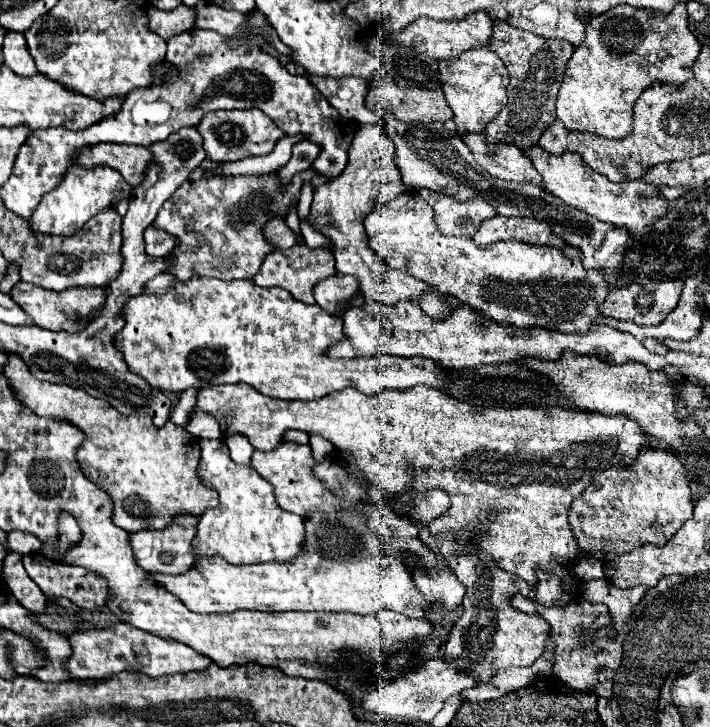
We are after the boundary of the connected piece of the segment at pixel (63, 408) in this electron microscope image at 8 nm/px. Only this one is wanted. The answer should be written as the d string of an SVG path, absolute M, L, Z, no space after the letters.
M9 356L9 364L5 366L5 376L9 376L9 382L13 384L13 390L17 392L17 398L29 406L37 416L49 416L49 418L61 418L77 424L85 434L85 444L77 452L77 460L83 468L83 472L113 498L113 522L121 526L127 532L141 532L141 530L163 530L167 528L177 514L191 514L201 516L207 508L217 506L217 492L209 488L201 476L197 476L197 466L201 458L199 438L189 436L183 426L175 426L167 422L163 428L155 428L149 416L121 416L109 402L89 396L87 392L81 392L79 388L71 388L67 384L49 384L37 380L29 368L25 368L25 362L19 356Z

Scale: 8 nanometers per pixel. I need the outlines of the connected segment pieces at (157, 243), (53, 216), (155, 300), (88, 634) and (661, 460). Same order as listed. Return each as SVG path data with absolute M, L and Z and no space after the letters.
M149 226L145 230L145 250L149 250L151 256L169 256L177 246L177 238L173 238L169 232Z
M79 166L67 168L61 184L47 192L39 206L35 208L31 216L33 228L45 234L61 234L61 236L71 236L83 228L83 224L93 218L101 208L115 206L119 200L129 198L133 192L131 184L113 168L109 166L97 166L93 170L85 170Z
M163 272L159 276L155 276L153 280L149 280L145 284L145 290L137 296L131 296L123 308L121 308L121 318L125 320L125 326L121 332L117 332L113 336L113 346L123 352L127 364L129 364L129 370L133 374L139 374L143 376L149 384L153 384L153 388L161 388L161 390L171 390L171 392L183 392L187 388L205 388L205 386L217 386L217 384L237 384L237 382L245 382L249 386L253 386L255 390L259 390L261 394L265 396L271 396L271 398L281 398L281 400L317 400L317 398L323 398L331 392L337 392L337 390L343 390L347 386L351 388L357 388L359 392L363 394L379 394L381 390L385 388L395 388L395 390L407 390L407 388L413 388L417 384L423 384L423 386L429 386L429 388L437 388L437 390L447 390L453 386L453 376L439 364L435 364L433 360L427 360L427 358L421 358L421 356L415 356L415 358L401 358L401 356L389 356L389 354L377 354L377 356L365 356L365 358L329 358L325 352L333 346L333 342L339 342L345 338L345 332L343 332L343 320L337 318L337 316L329 316L327 310L321 310L319 304L301 304L299 300L295 300L287 290L283 288L261 288L257 286L253 280L217 280L217 278L207 278L207 276L191 276L187 282L181 282L177 276L169 274L169 272Z
M117 622L101 630L75 630L63 636L69 640L71 646L71 656L63 660L63 670L69 672L71 678L107 678L121 670L137 670L151 678L159 678L177 672L203 670L211 664L209 656L203 656L173 638L155 636L127 622Z
M641 448L633 464L617 464L611 466L605 472L599 472L591 484L585 488L585 492L573 500L571 512L569 512L569 524L573 528L573 534L579 542L579 546L589 554L603 562L613 560L613 556L623 556L631 552L633 548L655 544L665 546L667 540L683 526L685 520L691 518L693 502L689 492L689 478L687 470L681 464L681 460L671 450L663 448Z

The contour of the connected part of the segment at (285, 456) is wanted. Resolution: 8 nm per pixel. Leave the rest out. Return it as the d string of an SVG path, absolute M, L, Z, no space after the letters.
M283 442L277 448L269 452L255 450L251 458L251 466L257 470L259 476L263 476L275 492L275 502L281 510L299 514L299 516L309 516L311 512L335 512L341 508L341 498L327 488L323 480L319 480L313 474L315 466L313 450L307 444L295 444L295 442Z

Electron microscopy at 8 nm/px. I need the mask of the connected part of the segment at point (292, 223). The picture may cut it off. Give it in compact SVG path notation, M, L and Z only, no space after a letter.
M291 204L289 206L289 212L287 212L287 224L289 224L289 228L291 230L295 230L295 234L297 234L297 244L303 244L304 239L300 231L300 224L299 222L299 214L297 214L297 204Z

